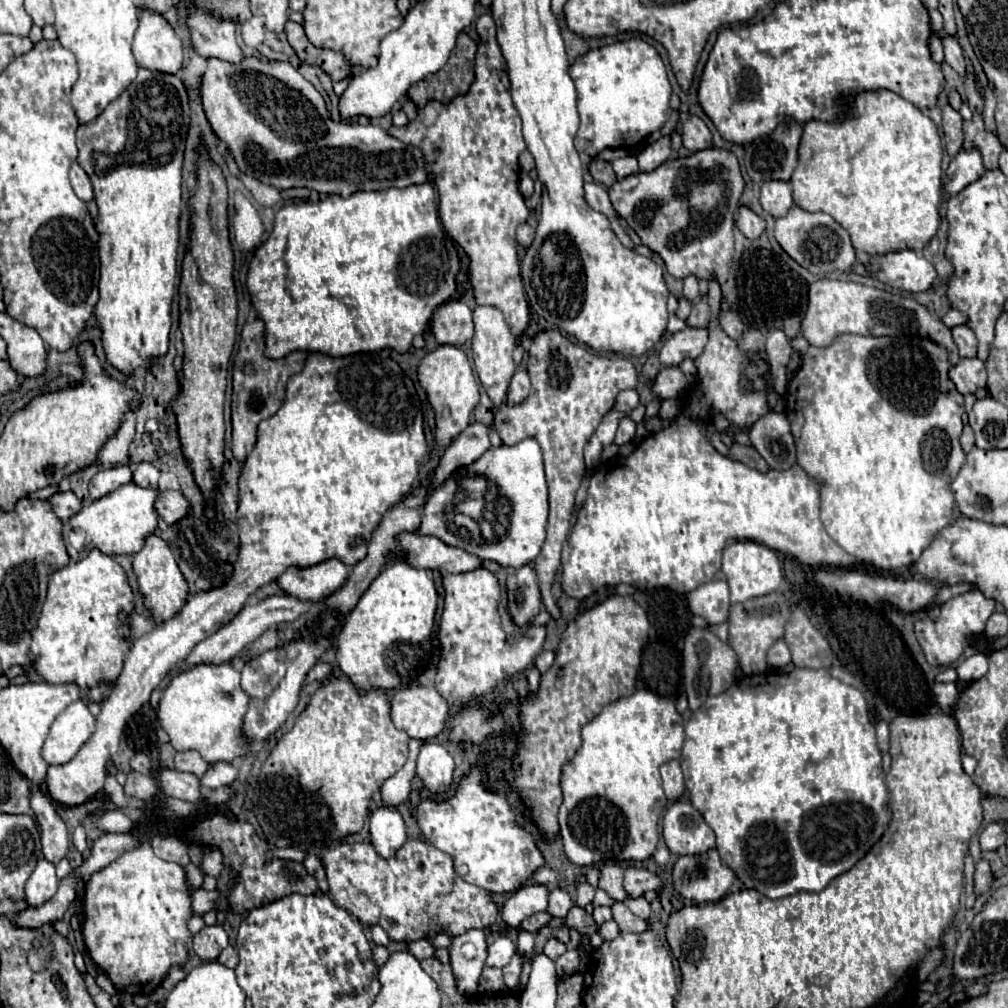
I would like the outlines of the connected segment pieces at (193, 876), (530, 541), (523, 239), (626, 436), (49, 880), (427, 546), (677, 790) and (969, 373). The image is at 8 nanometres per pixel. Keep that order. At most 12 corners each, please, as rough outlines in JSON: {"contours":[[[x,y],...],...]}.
{"contours":[[[190,862],[186,868],[186,884],[192,890],[204,882],[202,866]],[[534,438],[486,450],[470,474],[496,482],[510,524],[500,566],[532,562],[546,540],[548,485]],[[520,224],[518,244],[528,248],[534,240],[534,228]],[[622,418],[614,444],[630,442],[636,432],[636,422]],[[40,858],[26,882],[26,902],[42,906],[56,894],[52,862]],[[416,532],[400,538],[406,562],[440,572],[482,566],[476,554]],[[678,760],[660,766],[664,794],[678,800],[684,792],[684,776]],[[962,358],[950,370],[960,394],[986,386],[986,366]]]}

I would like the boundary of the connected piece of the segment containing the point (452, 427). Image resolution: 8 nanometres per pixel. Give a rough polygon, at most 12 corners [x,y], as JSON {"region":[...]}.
{"region":[[442,344],[422,358],[420,386],[436,412],[436,468],[470,424],[480,384],[466,354]]}

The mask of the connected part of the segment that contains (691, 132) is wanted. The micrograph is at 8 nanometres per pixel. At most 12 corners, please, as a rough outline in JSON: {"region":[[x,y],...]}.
{"region":[[690,116],[682,142],[690,152],[712,148],[704,120]]}

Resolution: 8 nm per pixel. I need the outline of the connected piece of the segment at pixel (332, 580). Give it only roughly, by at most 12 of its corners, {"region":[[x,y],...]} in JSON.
{"region":[[338,558],[286,570],[276,582],[294,598],[322,602],[344,586]]}

